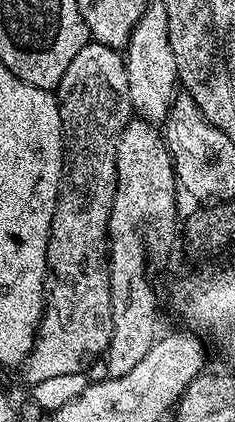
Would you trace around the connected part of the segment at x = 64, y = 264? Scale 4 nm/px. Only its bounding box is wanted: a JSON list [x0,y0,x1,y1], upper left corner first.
[21,42,133,386]

